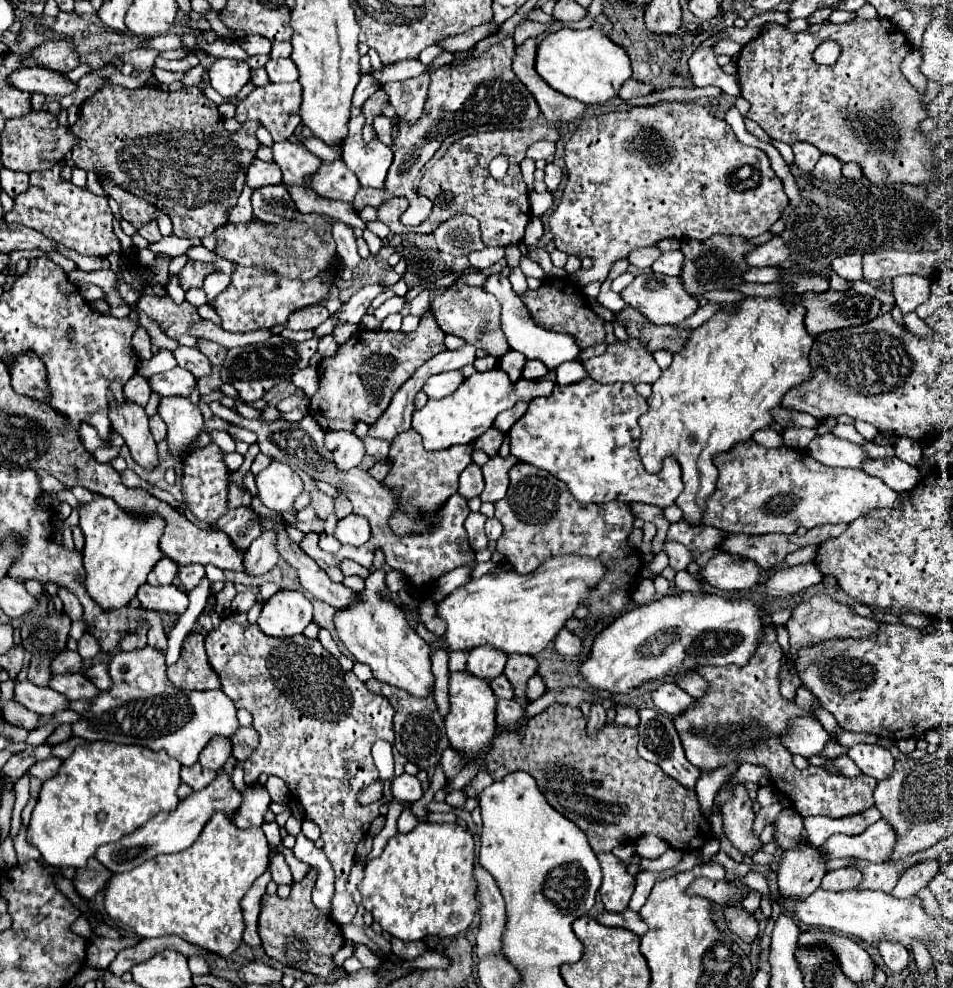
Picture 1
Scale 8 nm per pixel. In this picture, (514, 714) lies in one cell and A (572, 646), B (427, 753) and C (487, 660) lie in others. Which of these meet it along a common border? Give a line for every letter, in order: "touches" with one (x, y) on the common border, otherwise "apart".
A: apart
B: apart
C: apart

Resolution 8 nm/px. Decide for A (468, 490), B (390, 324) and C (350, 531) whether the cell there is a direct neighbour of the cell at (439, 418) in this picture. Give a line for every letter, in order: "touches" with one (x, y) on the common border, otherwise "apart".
A: apart
B: apart
C: apart

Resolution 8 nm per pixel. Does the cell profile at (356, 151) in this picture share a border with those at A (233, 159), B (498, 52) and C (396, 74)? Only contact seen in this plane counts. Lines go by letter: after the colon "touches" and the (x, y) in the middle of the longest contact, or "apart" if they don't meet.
A: apart
B: touches (386, 174)
C: apart

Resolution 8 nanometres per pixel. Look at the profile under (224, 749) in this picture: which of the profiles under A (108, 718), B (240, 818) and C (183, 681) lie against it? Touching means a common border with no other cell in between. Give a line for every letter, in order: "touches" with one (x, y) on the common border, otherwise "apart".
A: touches (207, 743)
B: apart
C: apart

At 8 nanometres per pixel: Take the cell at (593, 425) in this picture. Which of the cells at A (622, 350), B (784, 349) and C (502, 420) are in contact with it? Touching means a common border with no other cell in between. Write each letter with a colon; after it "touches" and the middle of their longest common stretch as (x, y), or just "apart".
A: touches (610, 382)
B: touches (660, 470)
C: touches (519, 418)

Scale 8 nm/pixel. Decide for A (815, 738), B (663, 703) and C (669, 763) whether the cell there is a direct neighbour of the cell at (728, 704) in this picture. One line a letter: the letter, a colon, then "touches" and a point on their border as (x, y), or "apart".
A: touches (784, 730)
B: touches (684, 709)
C: touches (683, 747)

